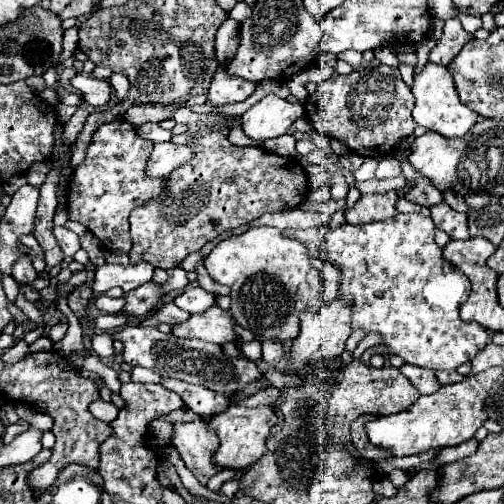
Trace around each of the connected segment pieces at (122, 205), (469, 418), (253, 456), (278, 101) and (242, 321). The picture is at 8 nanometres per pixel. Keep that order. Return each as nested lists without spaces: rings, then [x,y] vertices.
[[[114,120],[102,124],[92,134],[92,142],[82,162],[82,180],[86,188],[70,188],[66,214],[68,220],[84,224],[106,250],[130,252],[132,238],[128,232],[130,212],[146,200],[158,196],[164,188],[164,180],[150,180],[146,176],[146,162],[152,152],[152,142],[140,138],[136,128],[126,120]]]
[[[488,368],[486,372],[464,378],[458,384],[442,386],[434,394],[420,396],[420,400],[414,402],[408,410],[402,410],[398,414],[378,416],[376,420],[366,422],[364,430],[368,434],[370,444],[390,450],[392,456],[412,456],[432,448],[434,450],[452,448],[470,440],[486,420],[484,398],[500,374],[502,374],[502,368]]]
[[[230,406],[226,412],[212,416],[212,420],[209,421],[209,429],[214,430],[216,436],[220,438],[220,448],[216,450],[214,462],[222,468],[234,468],[234,470],[244,470],[252,466],[258,458],[264,456],[266,440],[274,424],[276,424],[274,410],[266,406],[260,406],[260,408]]]
[[[268,94],[240,118],[242,130],[250,140],[264,142],[288,132],[288,128],[304,116],[304,106],[290,104],[288,100]]]
[[[270,226],[248,228],[244,234],[236,234],[230,240],[216,244],[214,250],[206,256],[204,266],[206,266],[206,270],[214,282],[230,288],[230,298],[232,298],[230,314],[234,316],[234,320],[242,328],[254,332],[260,338],[280,340],[280,342],[294,340],[298,336],[298,328],[300,328],[298,310],[316,312],[320,306],[318,298],[322,292],[322,276],[312,266],[306,246],[300,244],[298,240],[282,238],[278,228],[270,228]]]

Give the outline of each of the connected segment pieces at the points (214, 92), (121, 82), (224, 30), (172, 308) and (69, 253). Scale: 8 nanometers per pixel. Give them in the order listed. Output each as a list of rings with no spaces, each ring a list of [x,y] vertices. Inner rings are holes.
[[[220,66],[218,72],[212,78],[208,102],[212,106],[222,106],[222,104],[234,104],[234,102],[244,102],[252,92],[256,84],[242,80],[238,76],[230,76],[226,72],[226,66]]]
[[[112,74],[112,76],[110,76],[110,86],[114,88],[114,92],[116,92],[116,96],[118,96],[120,100],[126,98],[126,92],[128,92],[128,88],[130,88],[128,78],[122,76],[122,74]]]
[[[226,20],[222,28],[216,34],[216,58],[220,64],[228,64],[234,58],[234,52],[238,48],[238,28],[240,24],[236,20]]]
[[[166,302],[162,304],[162,308],[158,308],[150,318],[144,318],[140,324],[146,326],[158,326],[158,324],[180,324],[184,320],[188,320],[188,312],[182,312],[174,302]]]
[[[56,226],[54,228],[54,236],[56,236],[56,240],[58,240],[58,244],[60,244],[60,248],[62,248],[62,252],[64,252],[66,258],[72,258],[80,250],[78,236],[74,232],[66,230],[64,226]]]

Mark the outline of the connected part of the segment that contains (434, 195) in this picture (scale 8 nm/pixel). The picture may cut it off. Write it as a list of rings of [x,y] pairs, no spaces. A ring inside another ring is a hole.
[[[402,160],[400,166],[402,166],[402,174],[406,176],[406,180],[412,180],[414,182],[414,188],[408,190],[406,196],[404,196],[408,202],[420,204],[420,206],[426,206],[426,208],[442,202],[442,192],[438,188],[434,188],[430,184],[430,180],[422,178],[420,172],[416,172],[414,168],[410,168],[410,162],[408,160]]]

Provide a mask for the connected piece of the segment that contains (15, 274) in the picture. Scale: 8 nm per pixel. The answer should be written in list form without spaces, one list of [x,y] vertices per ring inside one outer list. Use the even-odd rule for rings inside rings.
[[[20,256],[16,262],[14,262],[14,266],[12,266],[12,278],[18,282],[18,284],[30,284],[30,282],[34,282],[34,278],[36,278],[36,270],[34,270],[34,266],[32,266],[32,260],[30,260],[30,256]]]

